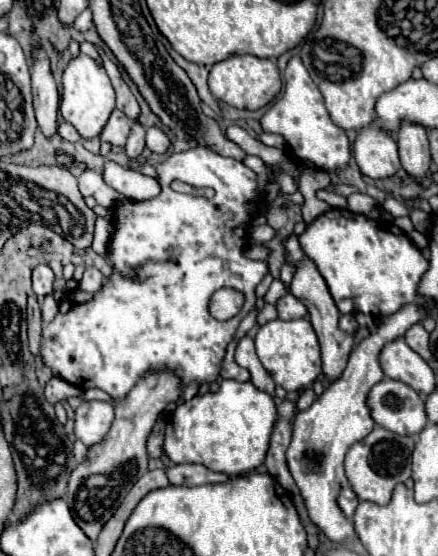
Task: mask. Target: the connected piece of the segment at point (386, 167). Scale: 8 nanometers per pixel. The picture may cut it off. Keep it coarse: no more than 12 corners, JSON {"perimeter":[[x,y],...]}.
{"perimeter":[[365,127],[353,143],[361,173],[391,177],[401,167],[393,135]]}

